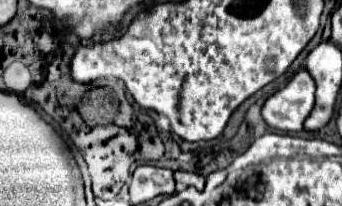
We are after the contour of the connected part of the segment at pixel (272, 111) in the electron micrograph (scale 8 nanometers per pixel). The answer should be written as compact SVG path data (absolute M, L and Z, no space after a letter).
M306 69L298 71L284 89L266 99L260 113L262 119L280 131L302 131L304 119L314 107L314 81Z

